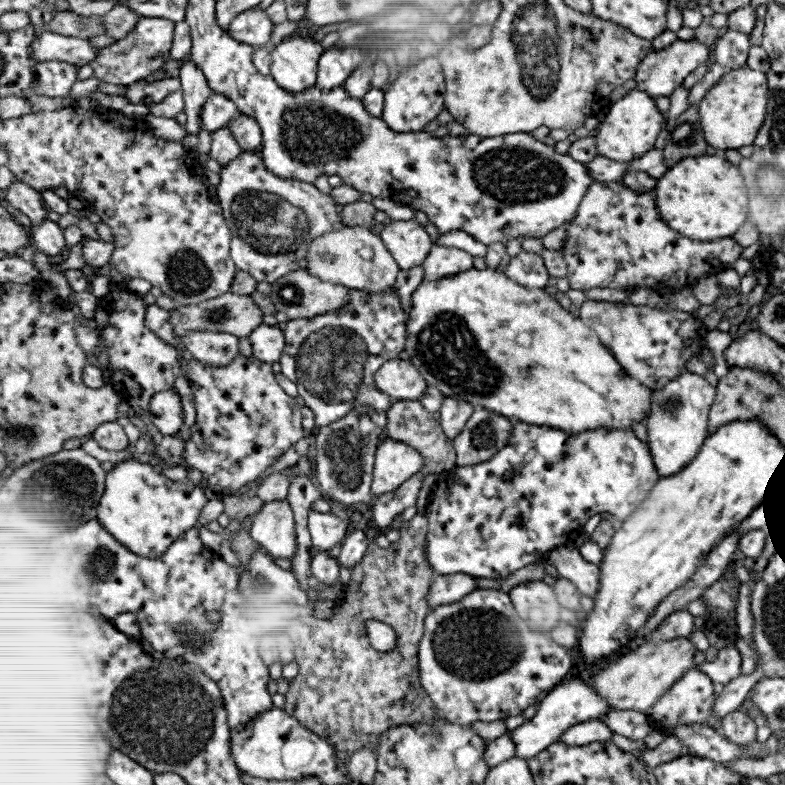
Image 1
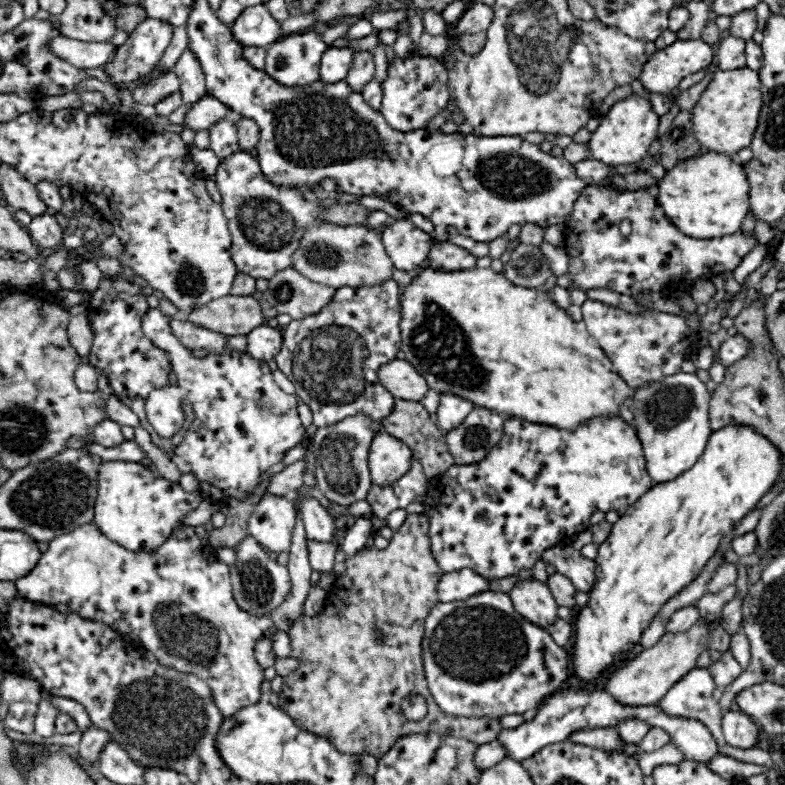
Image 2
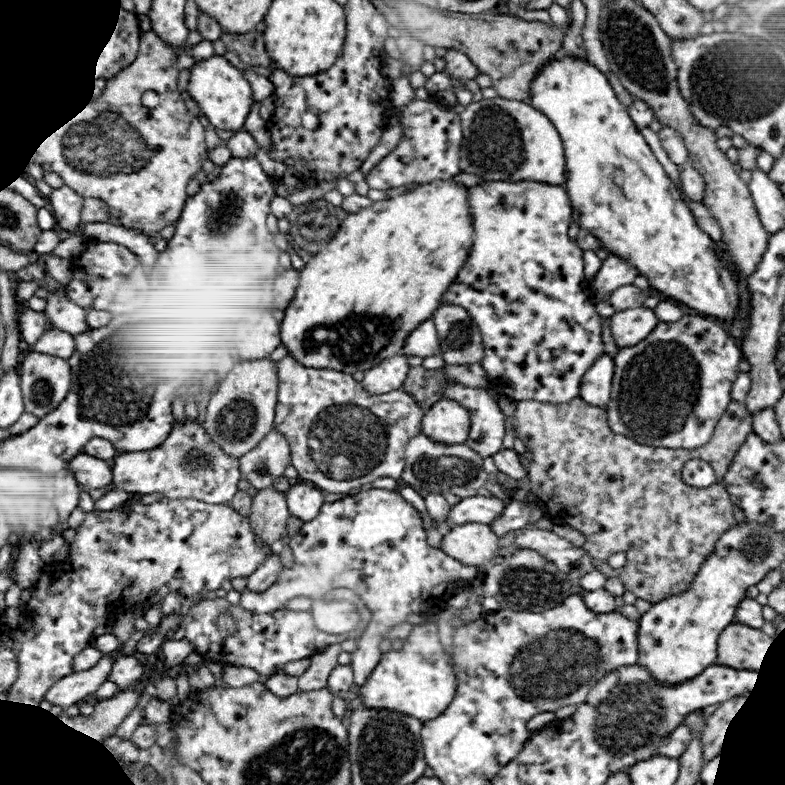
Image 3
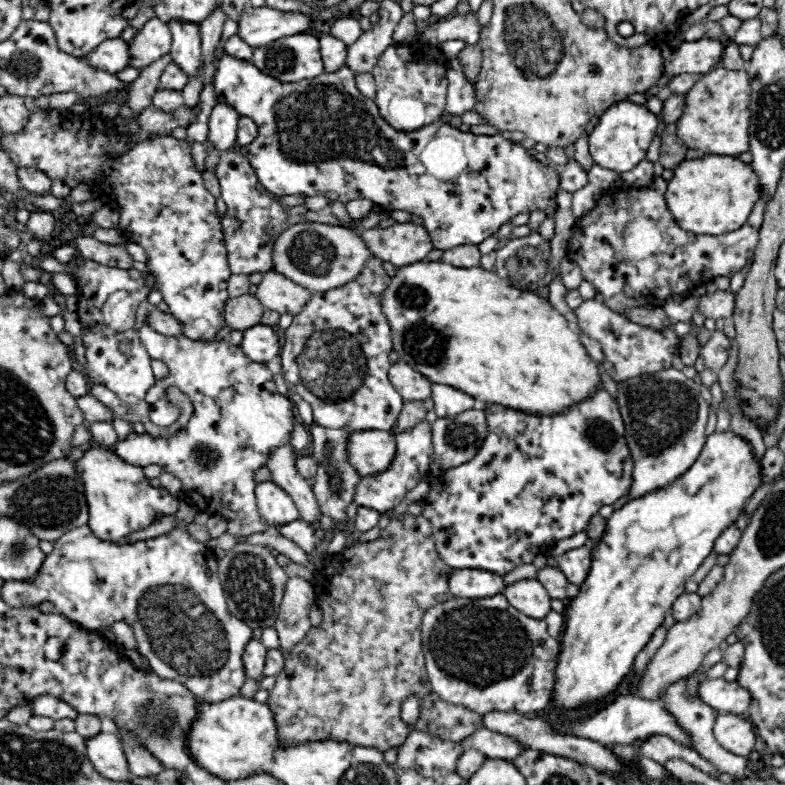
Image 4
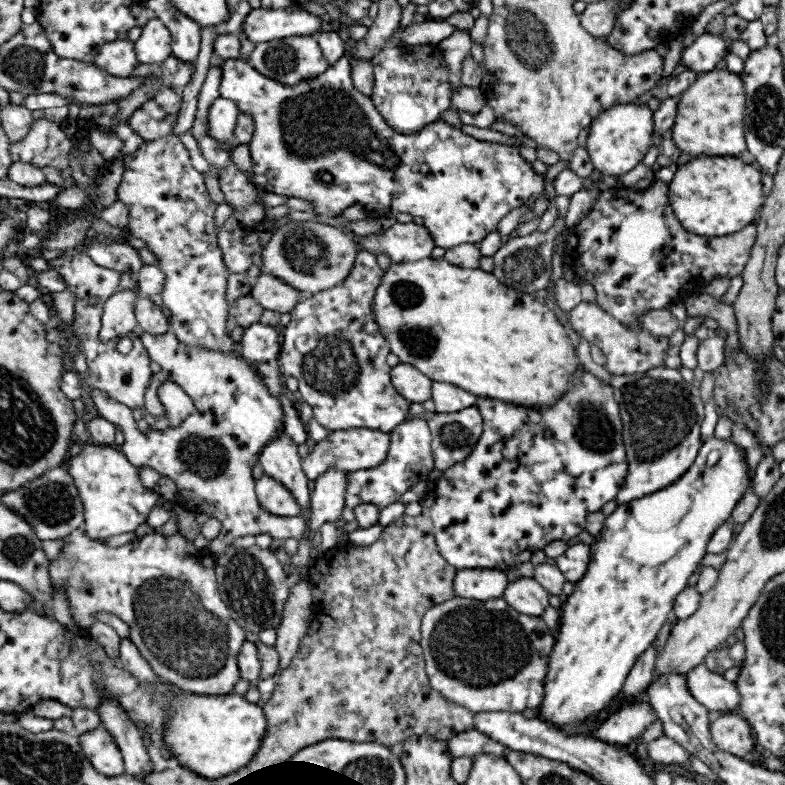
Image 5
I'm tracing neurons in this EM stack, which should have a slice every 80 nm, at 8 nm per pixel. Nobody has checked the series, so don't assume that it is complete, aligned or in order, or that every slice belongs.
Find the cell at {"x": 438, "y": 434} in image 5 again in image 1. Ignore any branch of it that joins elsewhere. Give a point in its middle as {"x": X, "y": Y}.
{"x": 484, "y": 434}

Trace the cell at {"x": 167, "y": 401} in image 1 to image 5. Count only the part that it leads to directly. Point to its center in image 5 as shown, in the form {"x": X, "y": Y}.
{"x": 210, "y": 458}

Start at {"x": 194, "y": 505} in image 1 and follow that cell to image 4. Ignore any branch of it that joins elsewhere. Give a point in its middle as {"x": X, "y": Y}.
{"x": 120, "y": 501}

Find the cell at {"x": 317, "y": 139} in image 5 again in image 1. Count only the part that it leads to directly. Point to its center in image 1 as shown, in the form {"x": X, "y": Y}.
{"x": 503, "y": 188}

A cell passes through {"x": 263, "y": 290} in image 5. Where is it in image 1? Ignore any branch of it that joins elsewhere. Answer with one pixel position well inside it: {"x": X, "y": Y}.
{"x": 299, "y": 296}

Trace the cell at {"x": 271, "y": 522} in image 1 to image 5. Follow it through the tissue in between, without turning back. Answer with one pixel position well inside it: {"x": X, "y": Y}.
{"x": 275, "y": 499}

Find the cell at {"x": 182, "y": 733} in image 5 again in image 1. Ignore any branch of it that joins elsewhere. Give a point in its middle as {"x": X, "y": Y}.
{"x": 273, "y": 747}

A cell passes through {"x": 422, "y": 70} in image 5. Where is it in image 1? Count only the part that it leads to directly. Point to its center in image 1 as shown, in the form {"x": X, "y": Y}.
{"x": 417, "y": 95}

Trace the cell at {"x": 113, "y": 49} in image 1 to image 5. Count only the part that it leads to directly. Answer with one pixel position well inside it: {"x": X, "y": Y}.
{"x": 153, "y": 46}

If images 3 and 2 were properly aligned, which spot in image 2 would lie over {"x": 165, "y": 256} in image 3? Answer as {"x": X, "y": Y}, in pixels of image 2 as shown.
{"x": 450, "y": 134}

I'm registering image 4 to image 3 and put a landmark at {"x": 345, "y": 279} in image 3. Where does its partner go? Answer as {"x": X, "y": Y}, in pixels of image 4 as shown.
{"x": 485, "y": 312}

